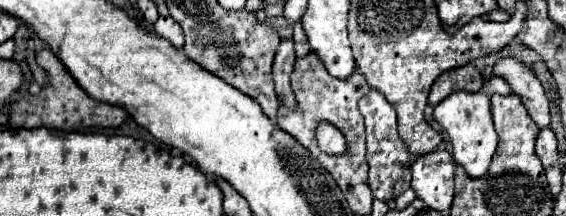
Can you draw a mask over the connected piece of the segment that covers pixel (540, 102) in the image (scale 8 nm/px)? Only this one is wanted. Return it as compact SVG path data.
M503 58L495 64L495 76L503 76L511 84L539 128L549 128L549 100L541 82L525 64L515 58Z

